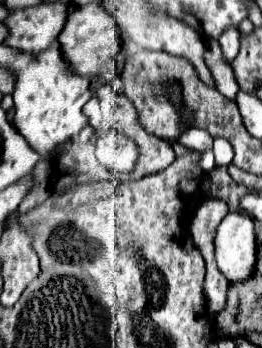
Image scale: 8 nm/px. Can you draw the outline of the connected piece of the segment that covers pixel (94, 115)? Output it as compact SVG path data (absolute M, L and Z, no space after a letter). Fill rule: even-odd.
M93 96L87 104L85 104L85 114L89 118L89 124L99 128L101 126L101 102L97 96Z

